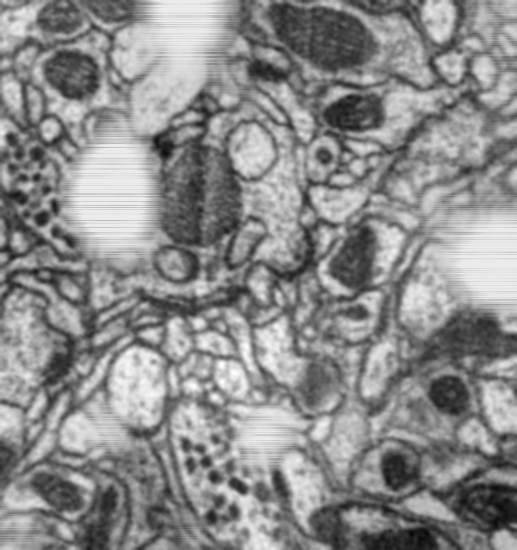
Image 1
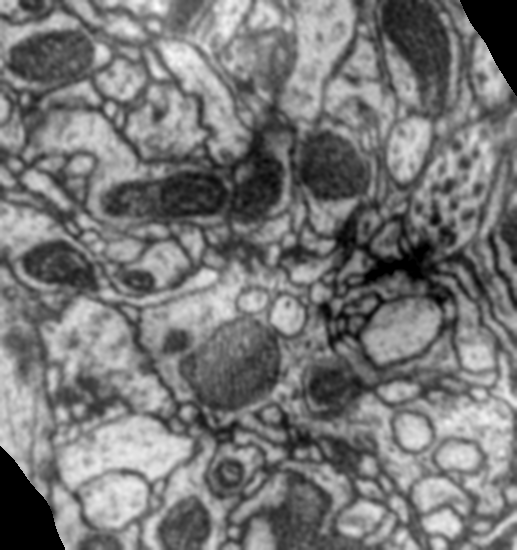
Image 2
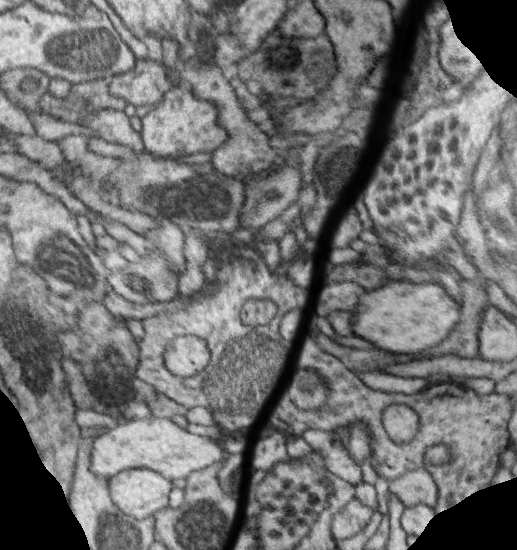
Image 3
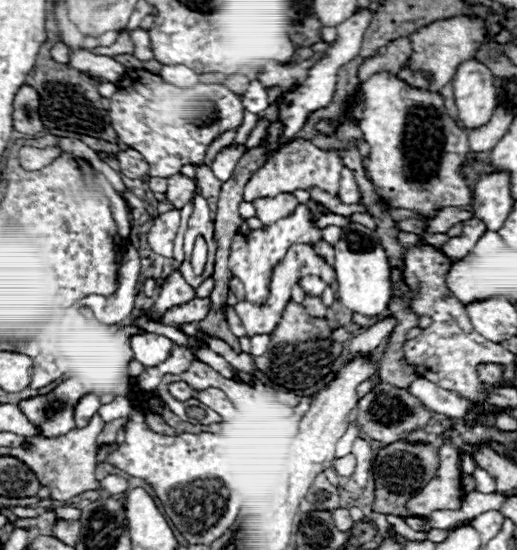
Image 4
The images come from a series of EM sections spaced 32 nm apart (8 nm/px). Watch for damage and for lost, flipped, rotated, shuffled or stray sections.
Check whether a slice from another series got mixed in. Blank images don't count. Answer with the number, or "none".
4

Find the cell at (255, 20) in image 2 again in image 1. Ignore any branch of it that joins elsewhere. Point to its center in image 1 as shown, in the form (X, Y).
(472, 434)

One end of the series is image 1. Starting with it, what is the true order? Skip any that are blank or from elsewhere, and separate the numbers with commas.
1, 3, 2

